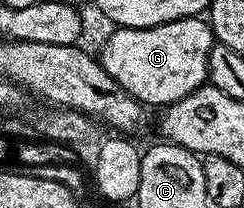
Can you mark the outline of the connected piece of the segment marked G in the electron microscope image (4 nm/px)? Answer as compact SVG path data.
M204 17L180 18L151 28L126 26L114 31L101 46L101 67L146 107L164 108L206 85L208 56L215 39L213 29Z

